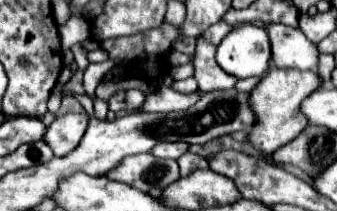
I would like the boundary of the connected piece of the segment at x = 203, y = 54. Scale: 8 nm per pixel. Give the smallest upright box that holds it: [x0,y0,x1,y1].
[194,38,238,92]

